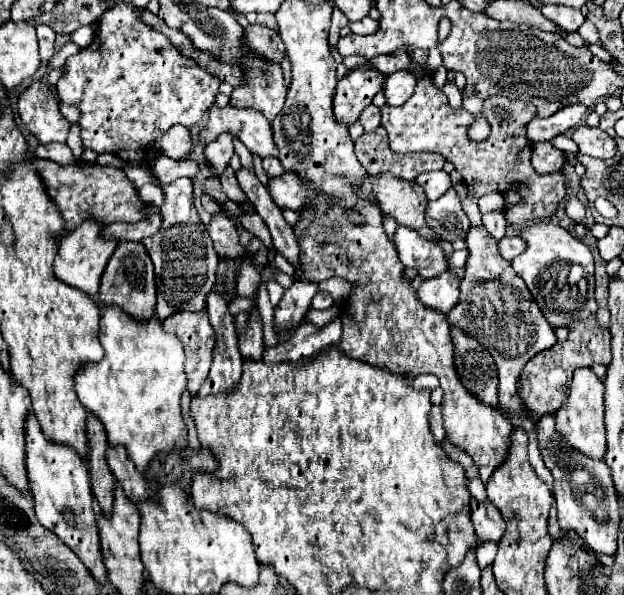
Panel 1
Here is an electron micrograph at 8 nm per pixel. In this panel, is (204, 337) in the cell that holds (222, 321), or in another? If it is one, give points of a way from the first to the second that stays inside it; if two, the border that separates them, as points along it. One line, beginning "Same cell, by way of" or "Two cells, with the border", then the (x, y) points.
Two cells, with the border (198, 394), (199, 389), (201, 389), (210, 373), (216, 339), (215, 330), (209, 321), (206, 310)

